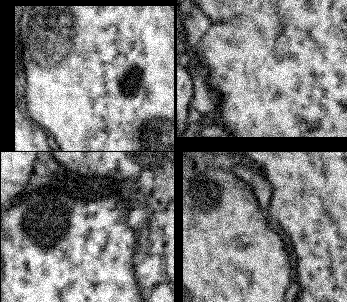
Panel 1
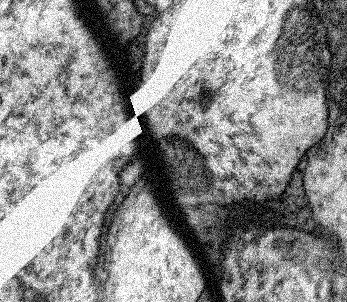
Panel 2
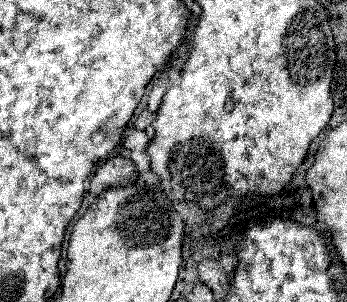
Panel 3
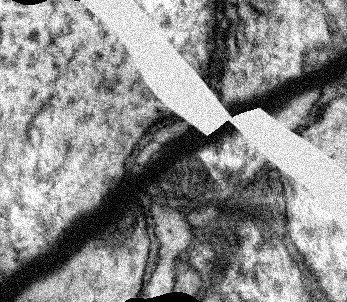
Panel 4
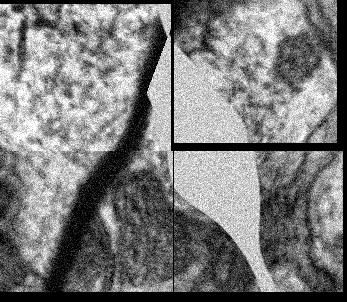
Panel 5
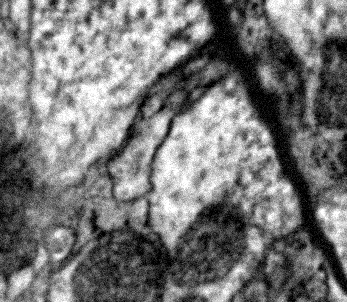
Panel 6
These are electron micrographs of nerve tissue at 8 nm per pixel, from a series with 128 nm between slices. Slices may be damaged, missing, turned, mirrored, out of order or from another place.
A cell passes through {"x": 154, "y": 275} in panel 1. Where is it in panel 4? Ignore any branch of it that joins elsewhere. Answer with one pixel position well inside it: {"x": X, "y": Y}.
{"x": 199, "y": 260}

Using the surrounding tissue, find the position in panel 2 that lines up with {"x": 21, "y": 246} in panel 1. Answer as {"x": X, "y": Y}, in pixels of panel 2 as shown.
{"x": 318, "y": 264}

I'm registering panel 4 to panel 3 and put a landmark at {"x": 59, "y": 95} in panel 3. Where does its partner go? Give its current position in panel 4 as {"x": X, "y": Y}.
{"x": 58, "y": 134}

